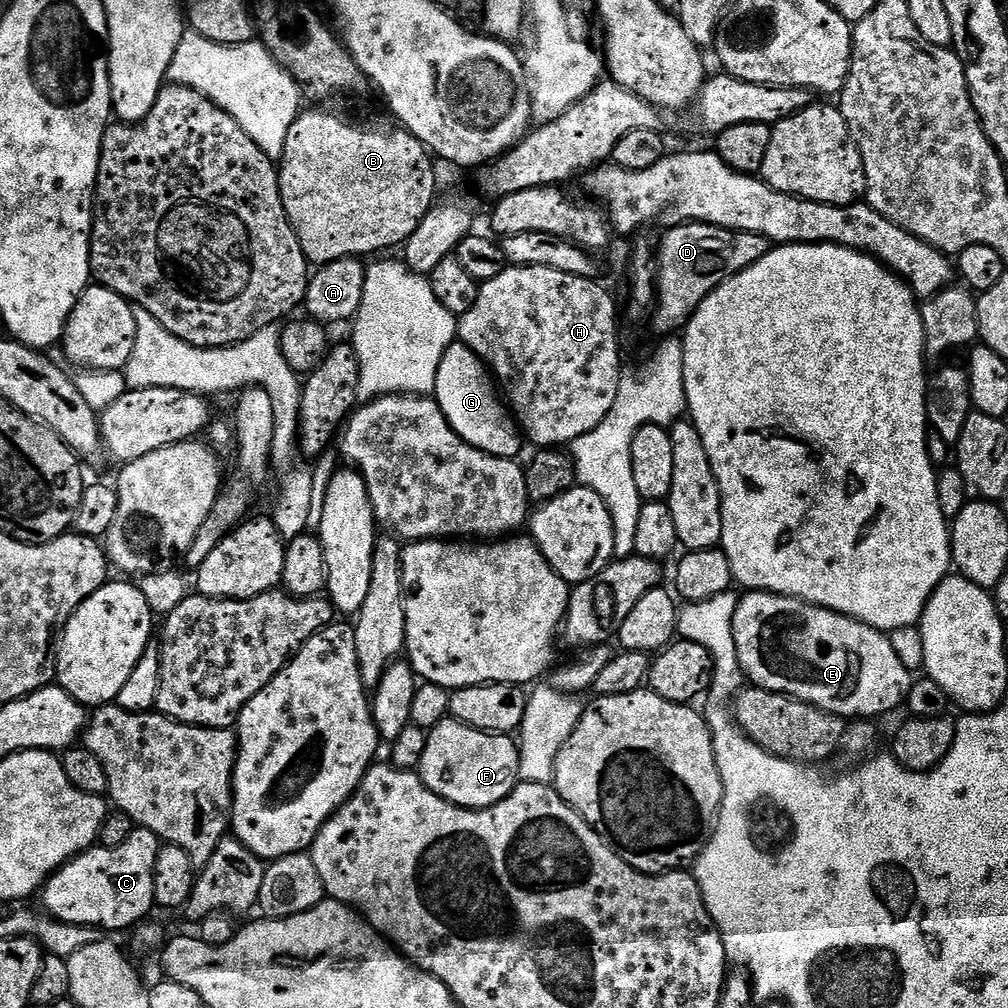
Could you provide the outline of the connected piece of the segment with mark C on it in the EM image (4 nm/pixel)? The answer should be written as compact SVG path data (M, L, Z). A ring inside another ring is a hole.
M137 827L117 848L93 846L87 852L81 852L73 860L63 864L58 871L52 873L44 882L42 897L44 908L49 917L66 924L103 930L108 934L120 932L123 928L135 929L145 919L148 911L153 911L154 898L154 866L160 853L162 842L150 830Z

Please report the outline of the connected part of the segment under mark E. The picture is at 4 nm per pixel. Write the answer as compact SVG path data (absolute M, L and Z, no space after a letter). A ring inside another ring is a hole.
M745 591L740 596L740 601L734 614L732 623L734 630L734 642L738 646L738 658L740 667L743 668L745 677L755 687L765 688L771 692L781 692L784 696L791 696L794 700L801 700L807 704L813 704L816 708L821 708L827 712L833 712L836 716L845 718L876 718L872 716L884 716L887 712L892 712L896 707L905 703L908 689L914 683L913 673L902 666L902 662L894 654L894 649L890 646L887 635L878 628L871 628L868 624L863 624L861 620L855 620L852 616L844 616L840 612L831 612L829 608L820 608L816 604L808 604L805 600L796 600L792 596L780 596L777 592L754 592Z

